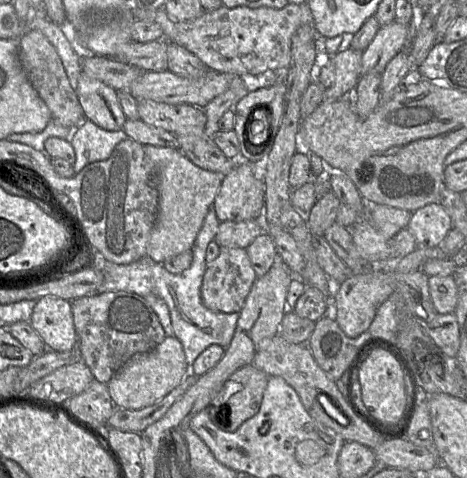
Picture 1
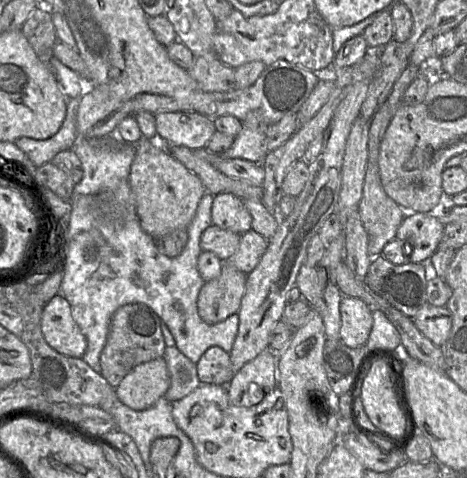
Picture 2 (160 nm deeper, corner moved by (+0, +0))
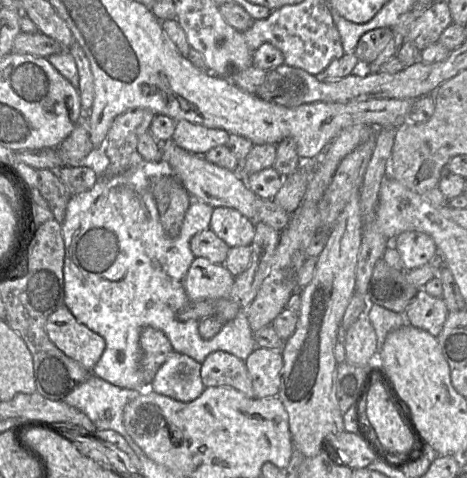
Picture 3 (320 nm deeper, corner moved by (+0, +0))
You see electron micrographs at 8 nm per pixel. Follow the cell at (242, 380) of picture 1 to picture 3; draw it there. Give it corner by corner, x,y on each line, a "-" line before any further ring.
256,347
244,361
258,399
277,396
283,368
280,350

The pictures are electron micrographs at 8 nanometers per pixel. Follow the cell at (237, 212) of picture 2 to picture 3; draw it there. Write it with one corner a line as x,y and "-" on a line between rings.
231,207
213,209
210,229
230,248
251,245
255,235
255,222

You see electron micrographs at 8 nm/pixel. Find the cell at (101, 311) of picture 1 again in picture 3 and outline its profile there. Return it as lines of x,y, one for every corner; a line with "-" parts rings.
151,326
142,328
139,337
140,372
146,384
151,384
157,370
173,352
173,347
167,336

